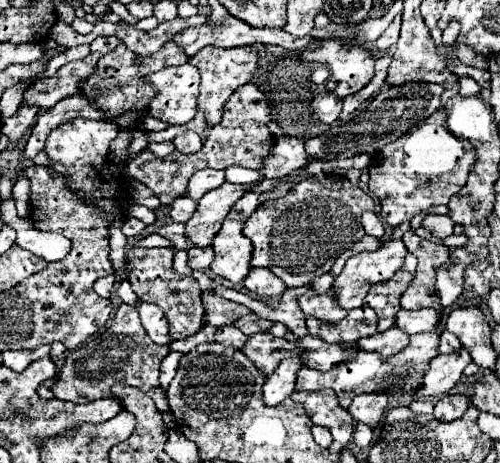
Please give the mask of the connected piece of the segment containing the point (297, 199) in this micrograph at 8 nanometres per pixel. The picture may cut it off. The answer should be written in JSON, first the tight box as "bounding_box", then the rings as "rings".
{"bounding_box":[244,173,374,287],"rings":[[[326,173],[326,177],[316,175],[306,181],[300,181],[298,185],[294,185],[294,189],[286,197],[262,203],[244,223],[244,235],[254,245],[250,263],[252,267],[270,269],[274,275],[278,275],[286,283],[286,287],[306,287],[316,277],[330,271],[334,261],[344,249],[352,247],[356,241],[364,237],[360,215],[372,209],[374,209],[374,199],[368,193],[364,193],[360,187],[352,185],[344,175]]]}

